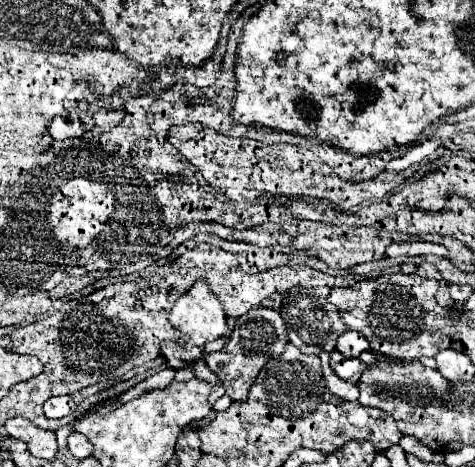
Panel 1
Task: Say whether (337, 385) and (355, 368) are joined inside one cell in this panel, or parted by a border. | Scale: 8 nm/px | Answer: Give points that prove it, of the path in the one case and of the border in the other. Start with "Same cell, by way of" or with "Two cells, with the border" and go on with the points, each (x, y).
Two cells, with the border (330, 353), (330, 366), (334, 369), (334, 372), (340, 378), (343, 378), (344, 380), (349, 380), (350, 382), (357, 384)

